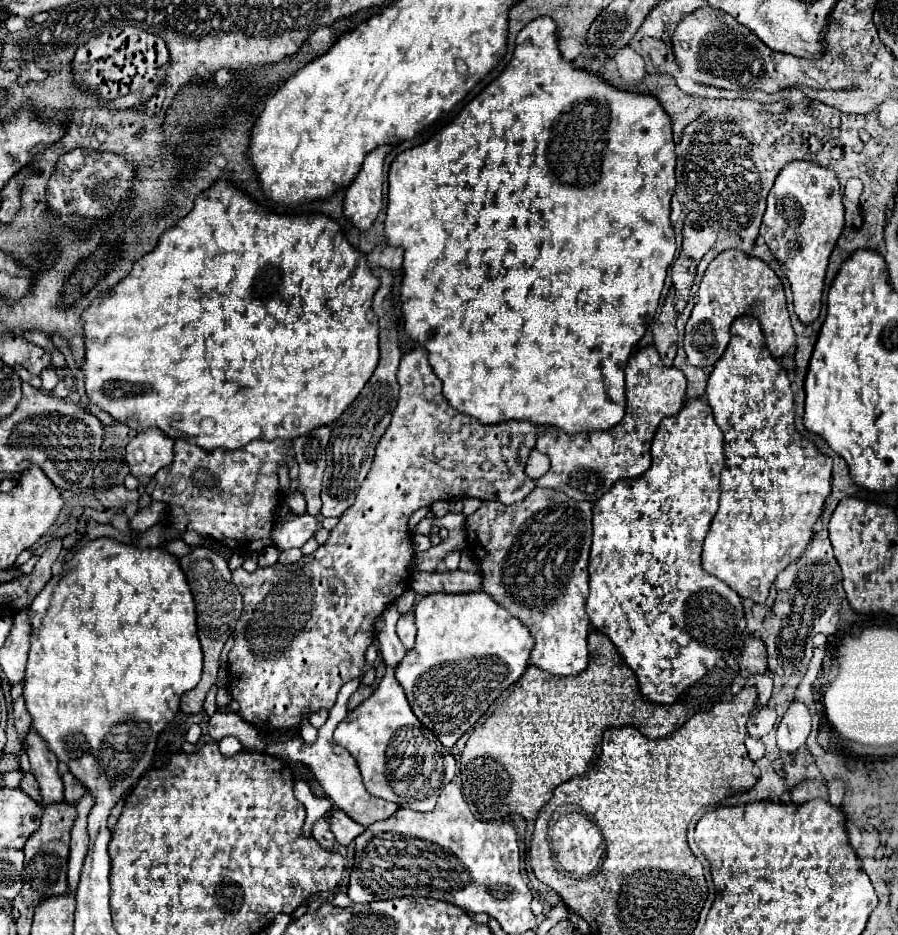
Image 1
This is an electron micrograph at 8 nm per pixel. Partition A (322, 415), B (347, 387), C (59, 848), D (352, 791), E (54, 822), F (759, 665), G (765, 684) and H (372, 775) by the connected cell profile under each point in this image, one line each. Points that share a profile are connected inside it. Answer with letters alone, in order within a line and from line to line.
A B
C E
D
F
G
H

